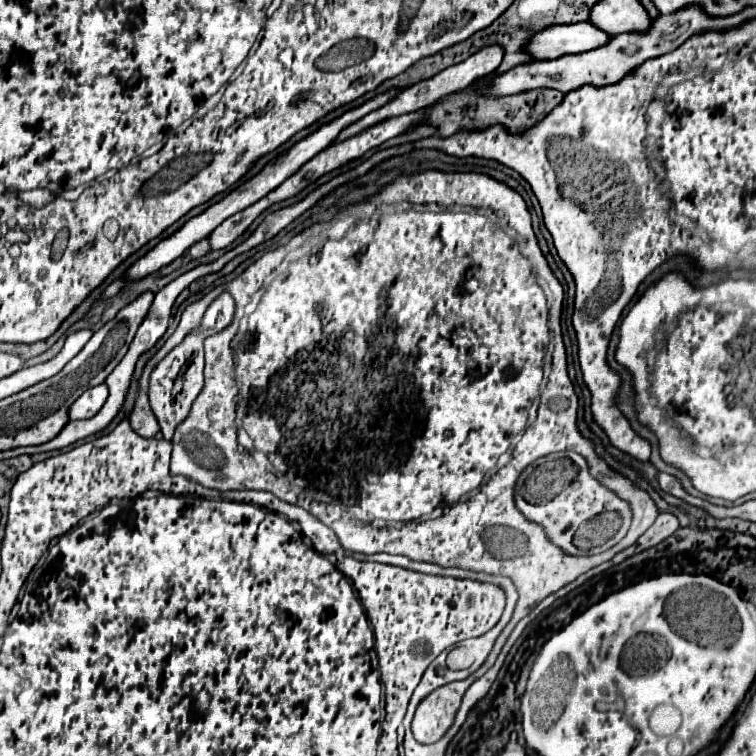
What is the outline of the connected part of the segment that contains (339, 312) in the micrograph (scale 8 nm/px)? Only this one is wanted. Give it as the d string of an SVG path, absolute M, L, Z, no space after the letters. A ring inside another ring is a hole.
M429 169L429 171L421 171L421 173L415 173L415 175L399 175L399 177L397 177L397 179L395 179L395 181L391 181L391 183L389 183L389 185L385 185L385 187L383 187L383 189L381 189L381 191L379 191L379 193L377 193L377 195L375 195L375 197L371 197L371 199L365 199L365 201L361 201L361 203L357 203L357 204L353 204L353 205L349 205L349 206L347 206L347 207L345 207L345 208L342 208L342 209L339 209L339 210L338 210L338 211L337 211L337 212L336 212L336 213L335 213L335 215L334 215L334 216L333 216L333 218L332 218L332 219L331 219L331 220L330 220L330 221L329 221L329 222L328 222L328 223L325 223L325 224L323 224L323 223L319 223L319 222L317 222L317 223L315 223L315 224L313 224L313 225L312 225L312 226L310 226L310 227L308 227L308 228L306 228L306 229L305 229L305 230L303 230L303 231L302 231L302 232L301 232L301 233L299 233L299 234L297 234L297 235L295 235L295 236L294 236L294 237L293 237L293 238L292 238L292 239L291 239L291 240L290 240L290 241L289 241L289 242L288 242L288 244L287 244L287 245L286 245L286 246L280 246L280 247L278 247L278 248L276 248L276 249L274 249L274 250L269 250L269 251L266 251L266 252L265 252L265 253L264 253L264 255L263 255L263 257L261 257L261 259L257 259L257 261L255 261L255 263L251 263L251 265L249 265L249 267L247 267L247 269L245 269L245 271L243 271L243 273L241 273L241 275L239 275L239 277L237 277L237 279L233 279L233 281L229 281L229 283L225 283L225 285L220 285L220 286L217 286L217 287L215 287L215 288L214 288L214 289L213 289L213 290L211 290L211 291L210 291L210 292L208 292L208 293L207 293L207 295L205 295L205 297L201 297L201 299L199 299L199 301L193 301L193 303L191 303L191 305L187 305L187 307L185 307L185 311L183 311L183 315L181 315L181 321L179 321L179 325L177 325L177 329L175 329L175 333L173 333L173 335L171 335L171 337L169 337L169 339L167 339L167 341L165 341L165 345L163 345L163 347L161 347L161 349L159 349L159 351L157 351L157 353L155 353L155 355L153 355L153 357L151 357L151 359L149 359L149 361L147 361L147 363L145 363L145 367L143 367L143 375L141 375L141 379L139 379L139 393L137 393L137 399L135 399L135 407L133 407L133 411L131 411L131 415L129 415L129 421L131 421L131 427L133 427L133 429L135 429L135 431L137 431L137 433L141 433L141 435L143 435L143 437L153 437L153 435L157 435L157 433L159 433L159 431L161 431L161 429L159 429L159 423L157 423L157 421L155 421L155 415L153 415L153 411L151 411L151 407L149 407L149 399L148 399L148 383L149 383L149 377L150 377L150 374L151 374L151 371L153 371L153 369L154 369L154 368L155 368L155 363L157 363L157 361L159 361L159 359L161 359L161 357L165 357L165 353L169 353L169 351L171 351L171 347L175 347L175 345L177 345L177 343L179 343L179 341L181 341L181 339L183 339L183 337L185 337L185 333L189 333L189 331L191 331L191 329L193 329L193 327L195 327L195 325L197 325L197 321L199 321L199 317L201 317L201 315L203 315L203 313L205 313L205 309L207 309L207 305L209 305L209 303L211 303L211 301L213 301L213 299L215 299L215 297L217 297L217 295L219 295L219 293L221 293L221 291L229 291L229 293L231 293L231 295L233 295L233 299L234 299L234 301L235 301L235 305L236 305L236 312L235 312L235 316L234 316L234 319L233 319L233 321L232 321L232 323L231 323L231 324L230 324L230 325L229 325L229 326L228 326L228 327L227 327L227 328L225 328L225 329L224 329L224 330L223 330L223 331L221 331L221 332L219 332L219 333L217 333L217 334L215 334L215 335L212 335L212 336L210 336L210 337L208 337L208 338L207 338L207 339L206 339L206 340L205 340L205 341L204 341L204 353L205 353L205 387L203 387L203 389L201 389L201 393L199 393L199 397L197 397L197 399L195 399L195 401L193 401L193 405L191 405L191 411L189 411L189 415L187 415L187 417L185 417L185 421L183 421L183 423L179 423L179 425L177 425L177 429L175 429L175 435L173 435L173 438L172 438L172 440L171 440L171 443L173 443L173 453L171 453L171 461L170 461L170 473L171 473L171 474L172 474L172 475L183 475L183 477L187 477L187 479L189 479L189 481L193 481L193 483L199 483L199 485L203 485L203 487L209 487L209 489L217 489L217 491L233 491L233 489L247 489L247 483L249 483L249 489L255 489L255 491L269 491L269 493L273 493L273 495L275 495L275 497L279 497L279 499L283 499L283 501L287 501L287 503L295 503L295 505L299 505L299 507L303 507L303 509L305 509L305 511L307 511L307 513L311 513L311 515L315 515L315 521L319 521L319 523L325 523L325 527L327 527L327 529L329 529L329 533L331 533L331 535L333 535L333 541L337 541L337 549L335 549L335 551L333 551L333 547L331 547L331 541L329 541L329 545L327 545L327 547L325 547L325 551L321 551L321 554L322 554L322 555L326 555L326 554L330 554L330 555L329 555L329 556L328 556L328 559L329 559L329 561L330 561L330 562L331 562L331 563L333 563L333 564L335 564L335 553L336 553L336 552L339 552L339 550L341 550L341 547L343 547L343 549L347 549L347 551L357 551L357 553L367 553L367 555L371 555L371 553L381 553L381 551L383 551L383 553L393 553L393 555L407 555L407 557L409 557L409 559L413 559L413 561L427 561L427 563L437 563L437 565L441 565L441 567L459 567L459 569L471 569L471 571L481 571L481 573L491 573L491 575L505 575L505 577L509 577L509 579L511 579L511 581L513 581L513 583L515 583L515 587L517 587L517 593L519 593L519 601L517 601L517 605L515 605L515 613L513 613L513 617L511 617L511 621L509 621L509 623L507 623L507 627L505 627L505 629L503 629L503 631L501 631L501 635L499 635L499 637L497 637L497 641L495 641L495 645L493 645L493 649L491 649L491 653L489 653L489 657L487 657L487 659L485 659L485 663L483 663L483 665L481 665L481 667L485 667L485 669L483 669L483 671L481 671L481 673L479 673L479 669L477 669L477 671L475 671L475 677L479 677L479 675L483 675L483 673L485 673L485 671L487 671L487 669L489 669L489 667L491 667L491 665L493 665L493 661L495 661L495 657L497 657L497 655L499 655L499 651L501 651L501 647L503 647L503 643L505 643L505 639L507 639L507 637L509 637L509 633L511 633L511 631L513 631L513 627L515 627L515 625L517 625L517 621L519 621L519 619L523 619L523 617L525 617L525 615L527 615L527 613L529 613L529 611L531 611L531 609L533 609L533 607L535 607L535 605L537 605L537 603L539 603L539 601L543 601L543 599L545 599L545 597L547 597L547 595L549 595L549 593L553 593L553 591L557 591L557 589L561 589L561 587L563 587L563 585L567 585L567 583L571 583L571 581L575 581L575 579L577 579L577 577L579 577L579 575L583 575L583 573L585 573L585 571L589 571L589 569L591 569L591 567L597 567L597 565L601 565L601 563L603 563L603 561L609 561L609 559L611 559L611 557L613 557L613 555L615 555L615 553L619 553L619 551L623 551L623 549L625 549L625 547L629 547L629 545L633 545L633 543L637 543L637 539L639 539L639 537L641 537L641 535L643 535L643 533L645 533L645 531L647 531L647 529L649 529L649 527L651 527L651 523L653 523L653 521L655 521L655 519L657 519L657 515L659 515L659 509L657 509L657 505L655 505L655 501L653 501L653 499L651 499L651 495L649 495L649 493L647 493L647 491L645 491L645 489L639 489L639 485L635 485L635 483L633 483L633 481L631 481L631 479L627 479L627 477L625 477L625 475L621 475L621 473L619 473L619 471L615 471L615 469L613 469L613 467L609 467L609 465L607 465L607 461L605 461L605 459L603 459L603 457L601 457L601 455L597 455L597 451L595 451L595 443L593 443L593 441L591 441L591 439L585 439L585 437L583 437L583 435L581 435L581 431L579 431L579 425L577 425L577 409L579 409L579 399L577 399L577 393L575 393L575 387L573 387L573 383L571 383L571 379L569 379L569 373L567 373L567 353L565 353L565 345L563 345L563 337L561 337L561 309L563 309L563 287L561 287L561 283L559 283L559 281L557 281L557 277L555 277L555 275L553 275L553 271L551 271L551 269L549 269L549 265L547 265L547 259L545 259L545 255L543 255L543 253L541 253L541 249L539 249L539 245L537 245L537 239L535 239L535 233L533 233L533 227L531 227L531 215L529 215L529 209L527 209L527 205L525 205L525 201L523 201L523 197L521 197L521 195L519 195L519 193L517 193L517 191L515 191L515 189L511 189L511 187L509 187L509 185L507 185L507 183L503 183L503 181L497 181L497 179L493 179L493 177L489 177L489 175L485 175L485 173L445 173L445 171L437 171L437 169ZM431 201L435 201L435 203L441 203L441 205L445 205L445 207L453 207L453 205L475 205L475 207L493 207L493 211L497 211L497 216L496 216L496 215L495 215L495 214L494 214L494 213L492 213L492 214L493 214L493 216L490 216L490 217L487 217L487 213L485 213L485 211L465 211L465 209L461 209L461 211L449 211L449 209L445 209L445 208L443 208L443 207L442 207L442 206L439 206L439 205L437 205L437 204L434 204L434 203L433 203L433 204L428 204L428 203L431 203ZM426 204L428 204L428 208L430 208L430 210L431 210L431 211L433 211L433 212L435 212L435 213L438 213L438 212L440 212L440 211L442 211L442 210L443 210L443 215L425 215L425 209L415 209L415 208L417 208L417 207L419 207L419 206L421 206L421 205L426 205ZM284 260L285 260L285 261L286 261L286 263L285 263L285 264L284 264L284 265L283 265L283 266L282 266L282 268L285 268L285 272L283 272L283 271L281 271L281 270L282 270L282 269L279 269L279 268L277 268L277 269L276 269L276 270L275 270L275 271L273 271L273 269L275 269L275 265L279 265L279 263L282 263L282 262L283 262L283 261L284 261ZM531 263L533 263L533 269L535 269L535 273L537 273L537 275L541 275L541 277L543 277L543 279L545 279L545 281L547 281L547 283L549 283L549 289L551 289L551 291L553 291L553 303L551 303L551 302L552 302L552 294L551 294L551 292L550 292L550 291L549 291L549 289L548 289L548 288L547 288L547 289L545 289L545 290L544 290L544 293L543 293L543 289L541 289L541 285L539 285L539 283L537 283L537 281L535 281L535 277L533 277L533 271L531 271ZM244 315L249 315L249 323L247 323L247 330L246 330L246 331L243 331L243 337L241 337L241 347L239 347L239 349L237 349L237 351L235 351L235 361L237 361L237 363L235 363L235 365L233 365L233 349L232 349L232 347L231 347L231 344L232 344L232 340L233 340L233 338L234 338L234 336L235 336L235 335L236 335L236 333L237 333L237 332L238 332L238 331L239 331L239 322L240 322L240 320L241 320L241 319L242 319L242 318L243 318L243 317L244 317ZM552 353L553 353L553 371L551 371L551 375L549 375L549 383L547 383L547 387L545 387L545 391L543 391L543 393L541 393L541 391L539 391L539 387L541 387L541 381L543 381L543 367L547 367L547 365L548 365L548 367L549 367L549 364L552 364ZM239 392L241 392L241 395L243 395L243 399L245 399L245 403L247 403L247 407L245 407L245 409L257 409L257 411L255 411L255 413L257 413L257 421L251 421L251 417L249 417L249 419L247 419L247 415L245 415L245 423L243 423L243 425L245 425L245 429L247 429L247 433L249 433L249 437L251 437L251 439L253 439L253 441L252 441L252 440L245 440L245 443L246 443L246 445L245 445L245 446L243 446L243 445L239 445L239 443L238 443L238 440L237 440L237 427L235 427L235 418L236 418L236 409L237 409L237 405L238 405L238 396L239 396ZM539 395L541 395L541 405L539 405L539 415L537 415L537 421L535 421L535 423L533 423L533 425L529 425L529 427L527 427L527 415L529 415L529 407L531 407L531 405L533 405L533 401L535 401L535 399L539 399ZM521 433L523 433L523 437L521 437L521 441L519 441L519 443L517 443L517 445L515 445L515 449L513 449L513 459L511 459L511 463L509 463L509 465L505 465L505 467L503 467L503 469L499 469L499 471L497 471L497 473L495 473L495 475L493 475L493 477L491 477L491 479L489 479L489 481L487 481L487 483L485 483L485 485L483 485L483 481L485 481L485 477L487 477L487 473L489 473L489 471L491 471L491 469L493 469L493 467L497 467L497 461L499 461L499 457L501 457L501 455L503 455L503 453L507 453L507 451L509 451L509 449L511 449L511 443L513 443L513 439L515 439L515 437L519 437L519 435L521 435ZM569 449L573 449L573 451L577 451L577 453L583 453L583 457L585 457L585 459L587 459L587 461L589 461L589 467L591 467L591 473L593 473L593 475L595 475L595 477L597 477L597 479L599 479L599 481L601 481L601 483L603 483L603 485L605 485L605 487L609 487L609 489L611 489L611 491L615 491L615 493L617 493L617 495L619 495L619 497L623 497L623 499L627 499L627 501L631 501L631 505L633 505L633 513L635 513L635 517L633 517L633 523L631 523L631 529L629 529L629 533L627 533L627 535L625 535L625 537L623 537L623 539L621 539L621 541L619 541L619 543L617 543L617 545L613 545L613 547L611 547L611 549L607 549L607 551L603 551L603 553L599 553L599 555L587 555L587 557L577 557L577 555L569 555L569 553L565 553L565 551L563 551L563 549L559 549L559 545L555 545L555 543L553 543L553 541L551 541L551 539L549 539L549 537L547 537L547 535L545 535L545 533L543 533L543 527L541 527L541 525L539 525L539 523L535 523L535 521L529 521L529 519L527 519L527 517L525 517L525 515L523 515L523 513L519 513L519 509L517 509L517 505L515 505L515 497L513 497L513 495L515 495L515 483L517 483L517 479L519 479L519 475L521 475L521 473L523 473L523 469L525 469L525 467L529 467L529 465L531 465L531 463L533 463L533 461L537 461L537 459L539 459L539 457L543 457L543 455L549 455L549 453L557 453L557 451L569 451ZM477 489L481 489L481 491L479 491L479 493L477 493L477 495L475 495L475 497L471 497L471 499L469 499L469 501L467 501L467 503L459 503L459 501L463 501L463 499L465 499L465 497L469 497L469 495L473 495L473 493L475 493L475 491L477 491ZM445 505L451 505L451 507L447 507L447 509L445 509L445 513L443 513L443 515L441 515L441 517L439 517L439 519L429 519L429 521L423 521L423 523L419 523L419 525L417 525L417 523L413 523L413 519L419 519L419 517L421 517L421 515L429 515L429 513L433 513L433 511L435 511L435 509L437 509L437 507L445 507Z

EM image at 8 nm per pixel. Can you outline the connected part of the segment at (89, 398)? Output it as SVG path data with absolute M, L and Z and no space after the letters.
M97 385L93 389L87 389L79 401L75 401L69 407L69 419L89 419L93 417L105 403L107 399L107 387L105 385Z

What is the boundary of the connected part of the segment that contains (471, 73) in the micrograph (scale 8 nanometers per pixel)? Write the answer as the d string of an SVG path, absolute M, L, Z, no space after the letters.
M501 45L485 47L485 49L477 51L477 53L473 53L469 59L465 59L465 61L461 61L461 63L457 63L457 65L447 67L445 71L437 73L435 77L425 79L425 81L419 81L419 83L415 83L415 85L407 87L403 93L399 93L399 97L395 97L395 101L389 101L387 105L383 105L383 107L381 107L381 109L377 109L375 113L369 113L367 117L363 117L363 119L355 121L355 125L349 125L347 129L343 129L343 135L339 135L335 141L343 141L343 137L351 137L351 133L359 133L359 129L365 129L367 125L375 125L375 121L383 121L383 119L387 119L387 117L395 117L395 115L399 115L399 113L411 113L411 111L417 111L417 109L429 107L429 105L433 105L435 101L439 101L439 99L443 99L443 97L447 97L447 95L451 95L451 93L455 93L455 91L465 89L465 87L467 87L467 85L471 85L475 79L479 79L479 77L485 77L485 75L493 73L493 71L501 65L503 53L505 53L505 51L503 51L503 47L501 47Z

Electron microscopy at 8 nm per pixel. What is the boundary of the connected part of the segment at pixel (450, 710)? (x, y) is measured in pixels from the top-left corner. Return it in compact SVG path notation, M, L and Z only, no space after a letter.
M471 677L463 681L447 683L431 691L419 705L411 723L413 735L419 743L435 743L451 727L455 719L455 709L461 705L461 697L471 685Z

